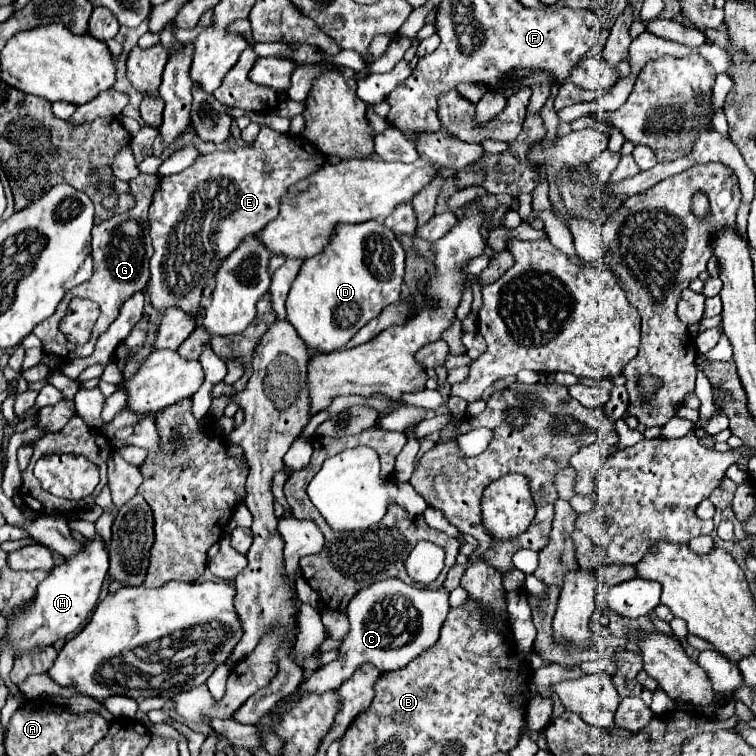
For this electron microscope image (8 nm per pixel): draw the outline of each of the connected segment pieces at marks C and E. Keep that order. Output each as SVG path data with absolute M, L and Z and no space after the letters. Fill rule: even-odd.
M389 577L389 579L383 579L383 581L375 581L373 585L361 589L349 603L347 607L347 619L349 619L349 633L347 637L343 639L341 647L339 647L339 657L335 661L331 661L329 665L323 665L321 669L313 671L313 675L309 675L299 687L295 693L287 695L281 699L281 703L295 703L299 701L305 693L329 693L329 691L335 691L345 679L349 679L349 675L355 673L355 669L361 665L361 663L373 663L381 673L385 671L393 671L393 669L401 669L405 667L409 661L413 661L415 657L419 657L423 651L427 651L431 645L437 643L439 639L439 629L449 613L449 591L447 589L419 589L419 587L413 587L413 585L407 585L407 583L401 583L401 579L397 577Z
M261 127L257 139L243 149L233 151L215 151L207 155L199 155L191 167L181 173L167 175L161 179L161 191L155 193L151 209L149 209L149 225L155 253L151 257L151 281L149 295L153 307L181 307L191 311L191 315L203 315L201 307L201 291L207 281L217 273L217 267L229 255L241 239L247 239L261 231L269 221L277 217L281 197L285 191L309 177L317 169L323 167L325 155L317 151L307 139L301 135L279 133L269 127Z

